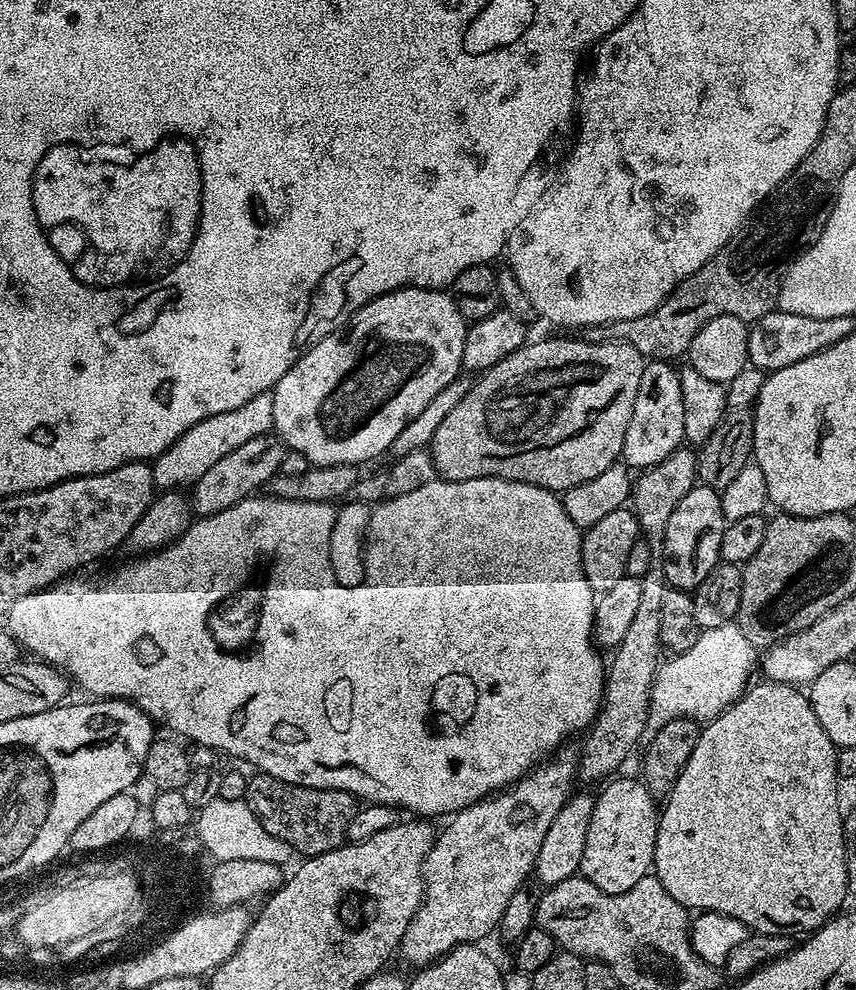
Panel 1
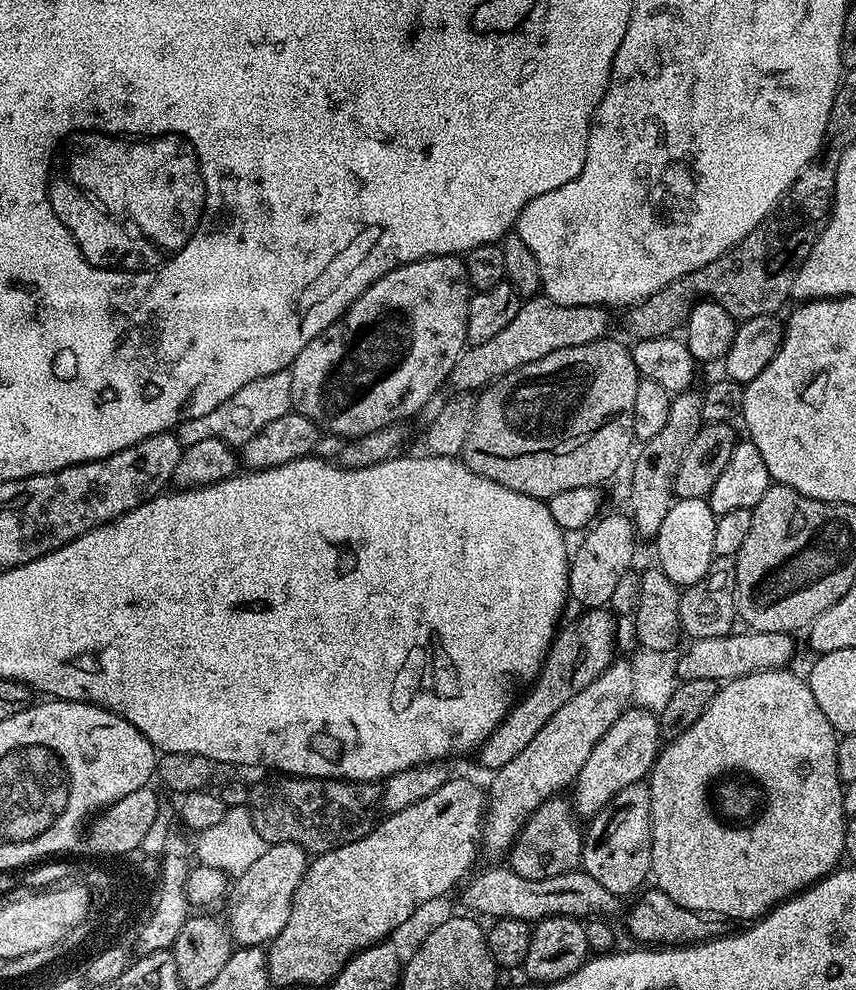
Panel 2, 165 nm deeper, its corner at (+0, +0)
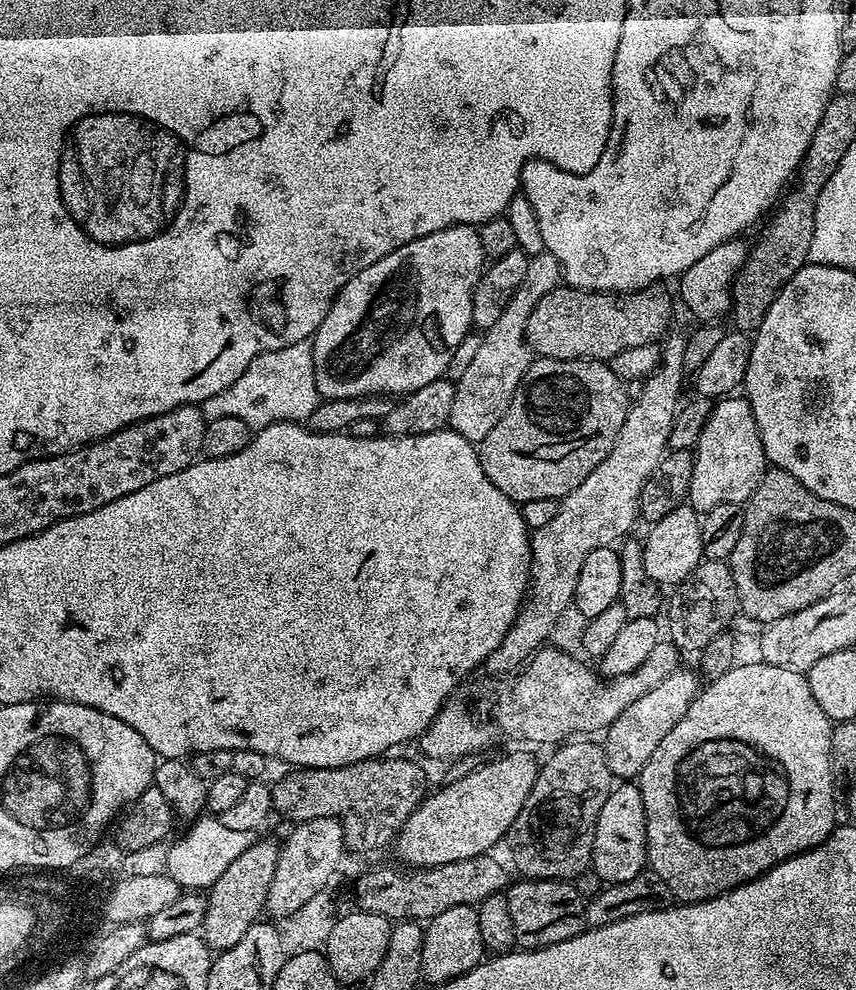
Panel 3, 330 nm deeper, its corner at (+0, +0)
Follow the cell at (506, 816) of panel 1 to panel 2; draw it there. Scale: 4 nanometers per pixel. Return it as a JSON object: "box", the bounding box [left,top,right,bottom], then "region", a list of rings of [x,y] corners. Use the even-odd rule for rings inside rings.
{"box":[482,659,634,849],"region":[[[627,659],[619,660],[609,664],[605,672],[586,686],[586,690],[578,690],[578,694],[574,694],[574,698],[570,698],[570,702],[566,702],[566,706],[562,706],[562,710],[534,734],[530,746],[526,746],[518,758],[495,769],[493,776],[496,777],[492,780],[490,803],[486,808],[486,831],[482,836],[485,845],[507,849],[530,813],[546,800],[563,793],[560,791],[575,781],[602,734],[606,734],[616,719],[628,711],[633,703],[634,670]]]}

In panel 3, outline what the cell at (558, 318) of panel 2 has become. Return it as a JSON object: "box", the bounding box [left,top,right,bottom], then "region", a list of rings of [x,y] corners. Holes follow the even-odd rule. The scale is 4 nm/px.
{"box":[524,286,674,362],"region":[[[567,286],[555,288],[532,307],[524,337],[533,353],[545,360],[610,362],[622,354],[622,350],[655,344],[669,331],[674,296],[664,288],[667,287],[653,286],[641,288],[638,292],[587,292]]]}

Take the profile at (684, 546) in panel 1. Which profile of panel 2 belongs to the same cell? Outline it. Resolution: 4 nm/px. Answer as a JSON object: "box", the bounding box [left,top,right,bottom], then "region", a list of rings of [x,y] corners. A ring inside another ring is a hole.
{"box":[654,498,716,586],"region":[[[686,498],[676,500],[662,521],[654,537],[658,566],[678,586],[698,582],[706,570],[710,570],[714,559],[713,532],[716,515],[710,510],[707,499]]]}

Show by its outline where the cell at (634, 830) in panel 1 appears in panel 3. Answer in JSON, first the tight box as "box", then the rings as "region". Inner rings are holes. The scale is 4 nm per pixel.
{"box":[591,782,648,885],"region":[[[620,782],[602,802],[598,822],[594,830],[591,871],[604,879],[605,885],[630,882],[639,872],[645,871],[648,862],[648,839],[644,803],[639,787],[632,782]]]}

